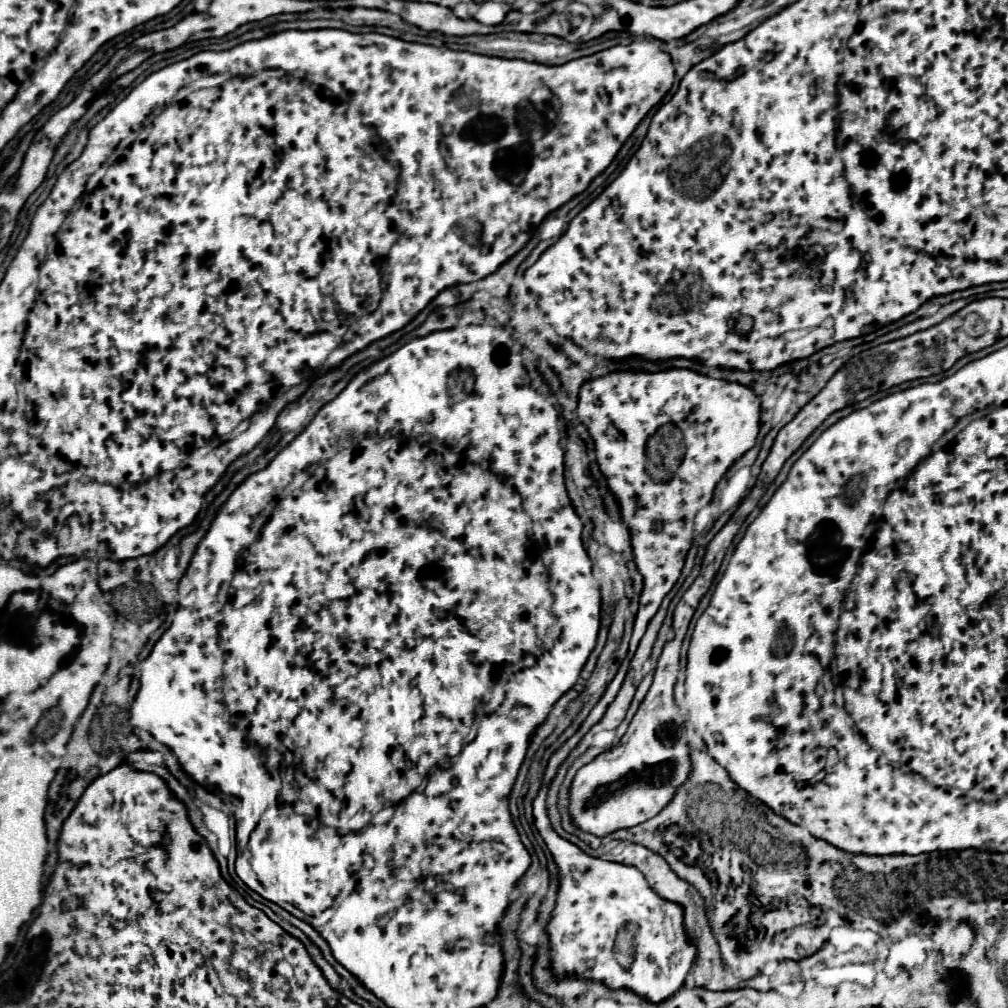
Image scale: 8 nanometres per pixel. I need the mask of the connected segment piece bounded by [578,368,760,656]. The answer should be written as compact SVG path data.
M672 368L656 374L612 372L600 378L592 378L590 382L584 382L578 398L578 418L588 428L596 444L596 462L602 474L606 476L608 488L618 500L622 520L630 530L636 568L644 576L640 608L630 638L632 642L630 656L632 656L636 642L640 642L640 638L644 636L646 626L660 608L662 598L672 590L672 586L680 578L686 552L690 550L692 544L690 540L692 540L692 526L696 512L712 500L714 488L718 480L726 474L726 470L756 442L760 430L760 398L748 386L726 380L714 380L704 374L696 374L692 370L682 370L682 368L678 370Z

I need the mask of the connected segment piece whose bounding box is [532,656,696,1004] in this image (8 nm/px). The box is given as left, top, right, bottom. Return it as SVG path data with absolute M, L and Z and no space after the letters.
M630 656L622 662L622 668L616 672L604 696L592 708L592 712L578 728L578 732L572 738L568 738L550 756L540 792L532 802L532 814L534 814L534 824L558 866L558 876L560 876L556 906L546 926L550 938L552 974L556 976L556 980L562 980L566 976L576 976L584 980L602 982L610 990L626 988L642 996L644 1000L658 1004L682 988L684 978L696 958L696 948L688 942L682 926L684 910L678 904L662 900L658 894L654 894L654 890L650 890L650 886L646 884L638 868L606 862L600 858L590 858L578 846L560 838L552 830L544 806L548 784L554 778L558 766L564 762L570 750L580 742L580 738L604 716L608 704L616 698L622 680L626 676L628 660Z

